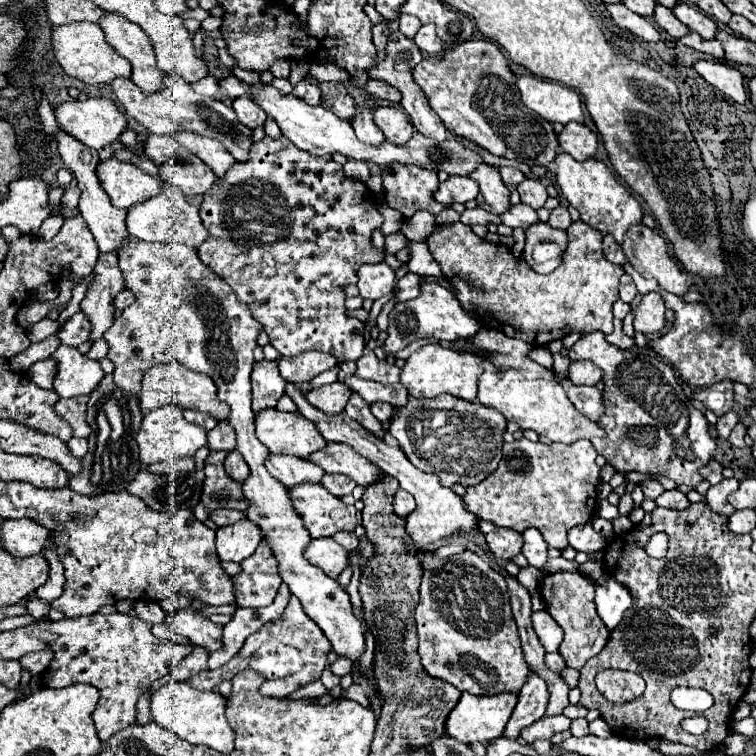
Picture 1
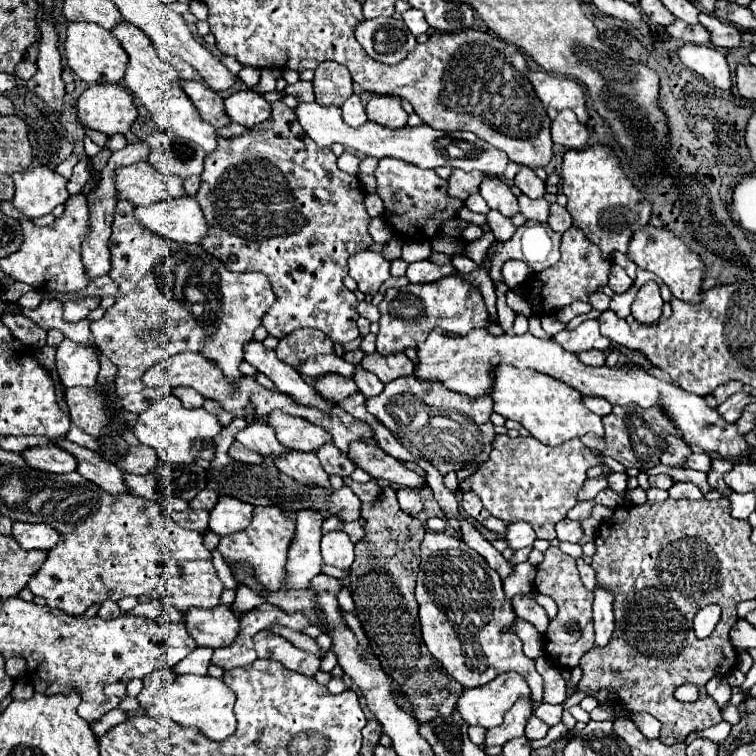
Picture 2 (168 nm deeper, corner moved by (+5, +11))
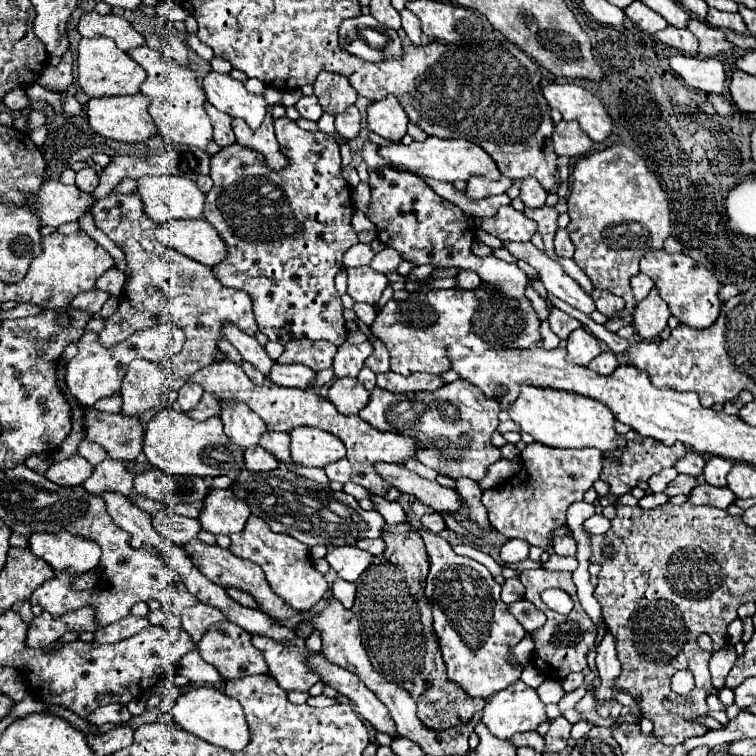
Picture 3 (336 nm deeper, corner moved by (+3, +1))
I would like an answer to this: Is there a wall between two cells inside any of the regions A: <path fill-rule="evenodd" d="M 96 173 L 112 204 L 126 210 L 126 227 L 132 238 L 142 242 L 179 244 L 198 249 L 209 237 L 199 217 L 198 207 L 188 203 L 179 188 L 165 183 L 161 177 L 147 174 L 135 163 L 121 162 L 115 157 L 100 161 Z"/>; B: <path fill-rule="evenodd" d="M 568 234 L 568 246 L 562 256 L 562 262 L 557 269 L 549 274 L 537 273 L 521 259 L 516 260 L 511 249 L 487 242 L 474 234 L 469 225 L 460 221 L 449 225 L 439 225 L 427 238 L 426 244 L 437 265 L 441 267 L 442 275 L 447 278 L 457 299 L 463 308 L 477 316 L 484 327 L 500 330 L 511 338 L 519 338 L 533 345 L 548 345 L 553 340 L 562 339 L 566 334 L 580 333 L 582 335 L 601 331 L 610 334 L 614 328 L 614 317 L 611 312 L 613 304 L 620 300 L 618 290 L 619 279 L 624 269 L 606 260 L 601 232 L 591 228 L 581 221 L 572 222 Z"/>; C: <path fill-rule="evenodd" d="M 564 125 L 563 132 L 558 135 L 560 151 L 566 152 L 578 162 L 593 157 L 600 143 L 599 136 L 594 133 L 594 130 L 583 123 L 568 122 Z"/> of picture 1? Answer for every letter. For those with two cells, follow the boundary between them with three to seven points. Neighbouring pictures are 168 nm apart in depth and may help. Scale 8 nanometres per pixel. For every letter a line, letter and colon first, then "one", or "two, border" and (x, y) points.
A: two, border (166, 183), (163, 191), (145, 201), (135, 203), (126, 210)
B: one
C: one

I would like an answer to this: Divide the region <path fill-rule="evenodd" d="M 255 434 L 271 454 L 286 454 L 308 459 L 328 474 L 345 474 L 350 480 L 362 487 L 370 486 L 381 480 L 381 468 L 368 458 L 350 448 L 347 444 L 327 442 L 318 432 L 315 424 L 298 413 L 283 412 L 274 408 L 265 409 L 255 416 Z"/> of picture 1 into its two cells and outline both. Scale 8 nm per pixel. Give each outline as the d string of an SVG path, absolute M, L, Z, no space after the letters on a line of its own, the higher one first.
M265 409L256 414L254 423L258 440L271 454L308 459L328 444L315 424L298 413Z
M328 442L325 448L311 454L309 461L328 474L345 474L362 487L381 480L381 468L347 444Z

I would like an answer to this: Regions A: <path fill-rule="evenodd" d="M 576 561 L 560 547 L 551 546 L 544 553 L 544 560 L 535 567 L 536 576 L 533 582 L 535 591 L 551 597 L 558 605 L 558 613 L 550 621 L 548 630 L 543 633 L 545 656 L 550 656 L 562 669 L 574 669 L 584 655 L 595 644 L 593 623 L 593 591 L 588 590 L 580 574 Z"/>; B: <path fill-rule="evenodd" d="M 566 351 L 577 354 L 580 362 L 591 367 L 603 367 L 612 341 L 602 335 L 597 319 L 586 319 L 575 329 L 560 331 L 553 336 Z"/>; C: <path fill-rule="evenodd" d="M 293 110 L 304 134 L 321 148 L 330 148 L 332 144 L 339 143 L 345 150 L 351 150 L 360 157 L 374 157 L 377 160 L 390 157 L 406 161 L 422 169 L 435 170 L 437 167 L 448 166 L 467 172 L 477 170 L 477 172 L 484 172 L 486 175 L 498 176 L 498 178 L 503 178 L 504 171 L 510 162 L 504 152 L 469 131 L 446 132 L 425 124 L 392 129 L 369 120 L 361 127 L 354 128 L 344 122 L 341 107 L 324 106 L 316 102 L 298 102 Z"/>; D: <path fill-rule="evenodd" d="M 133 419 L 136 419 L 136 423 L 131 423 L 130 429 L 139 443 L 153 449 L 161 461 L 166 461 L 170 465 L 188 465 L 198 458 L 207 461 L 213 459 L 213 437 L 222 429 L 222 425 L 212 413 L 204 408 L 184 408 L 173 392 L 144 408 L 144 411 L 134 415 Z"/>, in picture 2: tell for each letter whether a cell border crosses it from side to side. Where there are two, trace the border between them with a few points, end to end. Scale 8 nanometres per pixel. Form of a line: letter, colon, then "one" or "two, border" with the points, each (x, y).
A: one
B: two, border (577, 354), (586, 349), (601, 350), (606, 354)
C: one
D: one

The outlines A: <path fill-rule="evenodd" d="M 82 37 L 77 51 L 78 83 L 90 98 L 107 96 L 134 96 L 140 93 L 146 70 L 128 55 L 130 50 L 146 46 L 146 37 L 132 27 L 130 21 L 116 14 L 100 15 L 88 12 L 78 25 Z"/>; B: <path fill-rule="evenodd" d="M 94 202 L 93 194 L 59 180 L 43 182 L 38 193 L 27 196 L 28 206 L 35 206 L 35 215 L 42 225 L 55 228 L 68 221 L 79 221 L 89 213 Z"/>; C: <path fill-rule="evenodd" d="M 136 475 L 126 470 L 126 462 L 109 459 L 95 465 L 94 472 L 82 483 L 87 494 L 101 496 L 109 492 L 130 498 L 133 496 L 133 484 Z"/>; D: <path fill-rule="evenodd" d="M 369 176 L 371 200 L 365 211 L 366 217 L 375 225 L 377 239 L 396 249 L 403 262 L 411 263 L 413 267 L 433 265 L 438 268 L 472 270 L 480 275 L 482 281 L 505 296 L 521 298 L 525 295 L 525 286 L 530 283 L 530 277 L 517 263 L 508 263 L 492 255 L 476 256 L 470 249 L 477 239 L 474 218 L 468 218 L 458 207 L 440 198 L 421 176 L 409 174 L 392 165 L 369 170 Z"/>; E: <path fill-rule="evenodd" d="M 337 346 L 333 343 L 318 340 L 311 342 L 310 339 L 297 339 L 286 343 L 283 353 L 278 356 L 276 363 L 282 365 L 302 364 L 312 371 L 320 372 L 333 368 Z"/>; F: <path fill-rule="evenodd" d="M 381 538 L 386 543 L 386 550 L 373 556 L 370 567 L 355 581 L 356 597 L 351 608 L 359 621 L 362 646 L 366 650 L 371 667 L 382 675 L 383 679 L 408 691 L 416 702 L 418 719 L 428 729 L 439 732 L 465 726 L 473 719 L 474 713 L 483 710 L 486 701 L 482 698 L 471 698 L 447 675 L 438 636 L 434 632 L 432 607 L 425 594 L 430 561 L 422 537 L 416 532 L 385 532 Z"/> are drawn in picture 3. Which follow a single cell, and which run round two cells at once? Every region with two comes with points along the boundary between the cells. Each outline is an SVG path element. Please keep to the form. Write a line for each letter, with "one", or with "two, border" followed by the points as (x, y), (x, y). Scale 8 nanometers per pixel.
A: two, border (82, 38), (105, 36), (127, 53)
B: one
C: one
D: one
E: one
F: one

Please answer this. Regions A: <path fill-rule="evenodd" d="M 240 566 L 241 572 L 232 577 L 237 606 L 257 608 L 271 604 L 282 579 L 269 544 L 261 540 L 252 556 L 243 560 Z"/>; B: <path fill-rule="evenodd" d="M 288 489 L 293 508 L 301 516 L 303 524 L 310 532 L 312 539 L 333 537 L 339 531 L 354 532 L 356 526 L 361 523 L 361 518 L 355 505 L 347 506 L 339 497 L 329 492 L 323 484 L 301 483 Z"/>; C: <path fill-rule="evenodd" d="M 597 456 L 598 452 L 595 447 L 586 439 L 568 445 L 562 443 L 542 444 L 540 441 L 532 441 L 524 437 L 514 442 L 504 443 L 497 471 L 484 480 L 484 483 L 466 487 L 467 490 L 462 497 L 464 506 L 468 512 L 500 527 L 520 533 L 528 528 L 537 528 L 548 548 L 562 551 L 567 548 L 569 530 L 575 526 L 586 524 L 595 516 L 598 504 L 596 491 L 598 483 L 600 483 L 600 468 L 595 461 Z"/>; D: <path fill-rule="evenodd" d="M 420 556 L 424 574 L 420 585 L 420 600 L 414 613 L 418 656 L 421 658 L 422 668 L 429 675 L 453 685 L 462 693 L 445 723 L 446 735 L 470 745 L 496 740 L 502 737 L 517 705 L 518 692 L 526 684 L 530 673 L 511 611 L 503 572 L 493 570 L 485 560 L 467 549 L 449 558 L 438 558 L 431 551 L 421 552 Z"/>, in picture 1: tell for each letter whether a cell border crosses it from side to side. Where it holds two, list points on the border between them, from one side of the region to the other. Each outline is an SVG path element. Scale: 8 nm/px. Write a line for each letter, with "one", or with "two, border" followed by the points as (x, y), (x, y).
A: one
B: one
C: one
D: two, border (462, 693), (487, 695), (511, 691), (517, 694)

